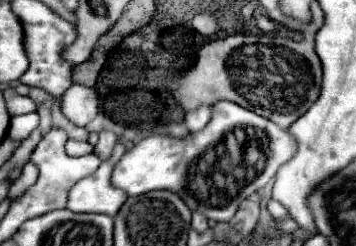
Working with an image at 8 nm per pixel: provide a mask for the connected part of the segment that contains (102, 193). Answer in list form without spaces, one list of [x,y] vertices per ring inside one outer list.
[[[118,142],[110,160],[104,160],[94,174],[76,182],[68,192],[66,210],[78,212],[78,214],[96,212],[96,214],[114,216],[128,198],[126,192],[122,192],[110,184],[112,168],[122,158],[124,152],[126,152],[126,146]]]

